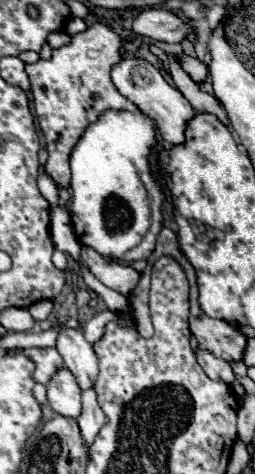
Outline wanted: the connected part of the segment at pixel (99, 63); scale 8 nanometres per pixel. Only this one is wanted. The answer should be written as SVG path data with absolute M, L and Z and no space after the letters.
M94 23L84 33L72 37L70 45L54 49L50 61L38 61L26 65L26 73L32 83L34 107L44 131L48 161L44 171L60 185L70 185L70 153L84 129L98 119L100 113L108 109L126 109L136 111L136 105L118 93L110 79L110 71L116 63L122 61L120 49L124 39L104 23Z

